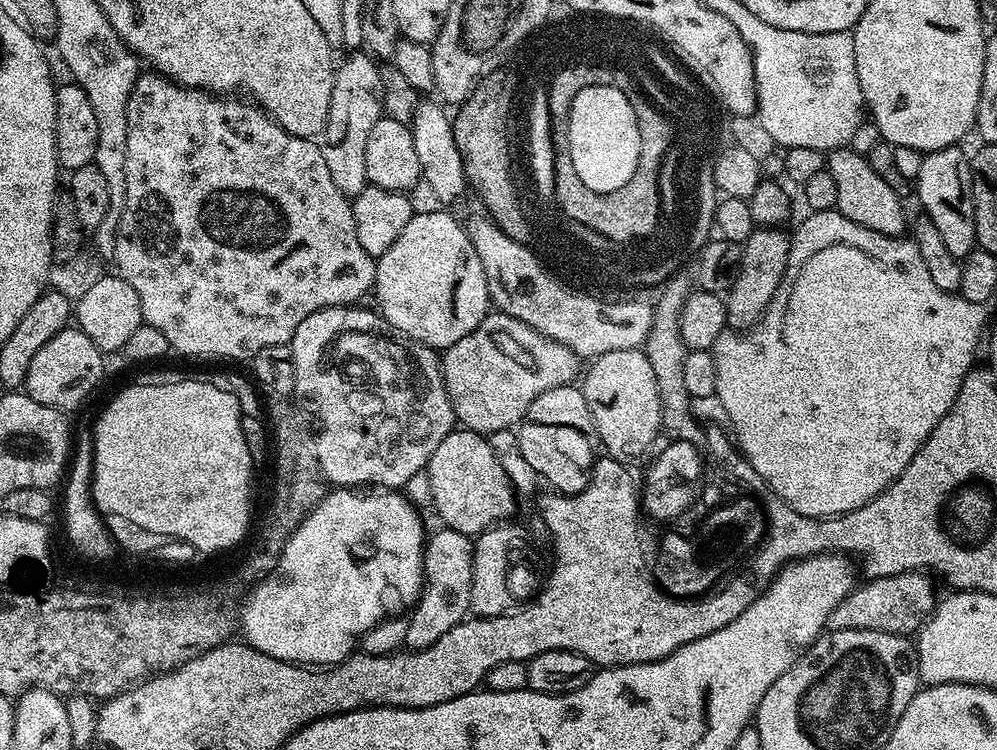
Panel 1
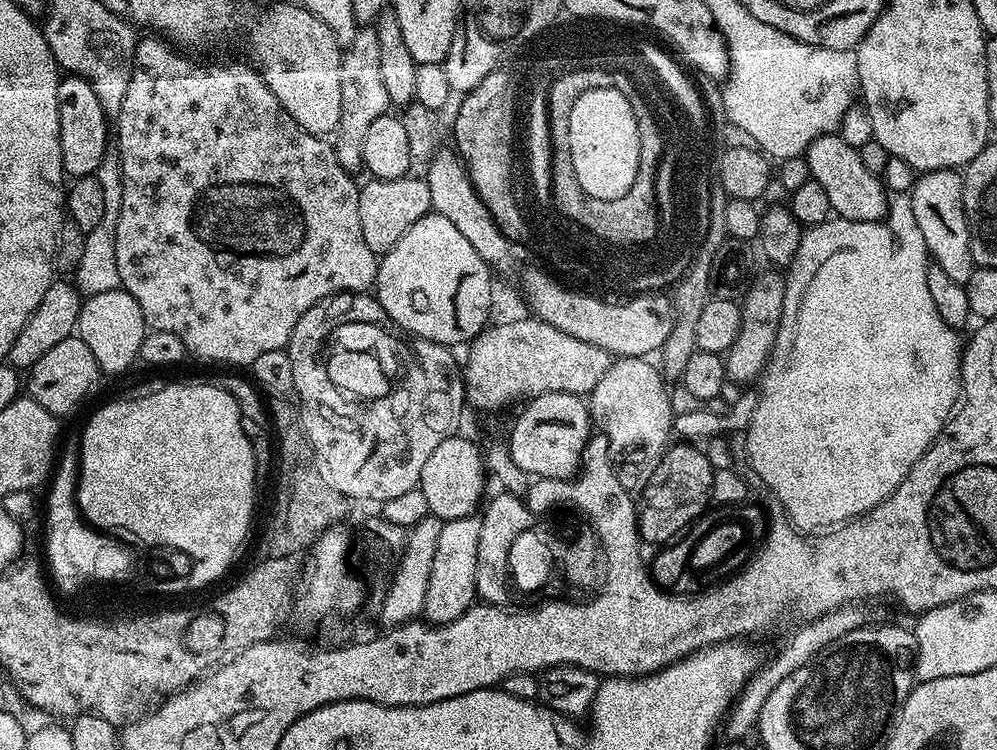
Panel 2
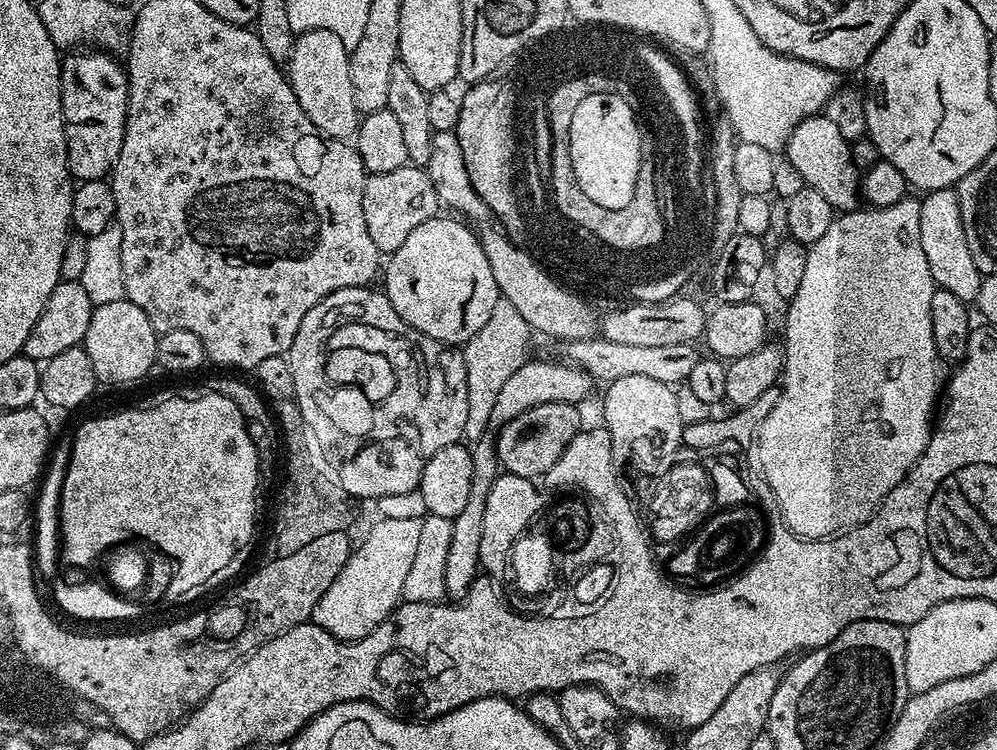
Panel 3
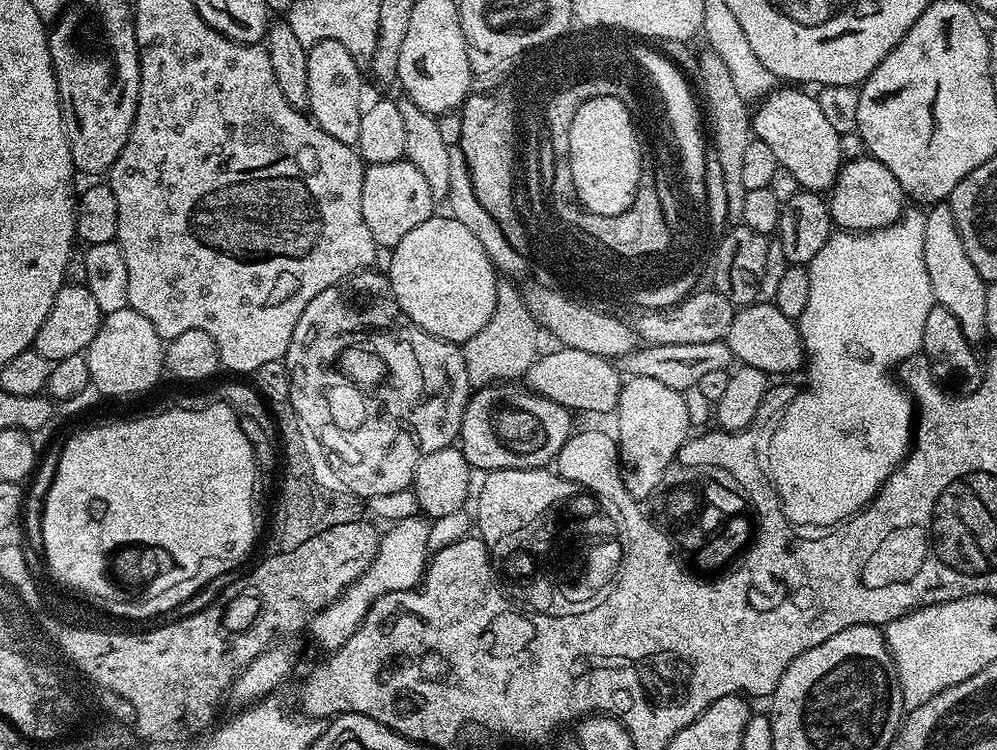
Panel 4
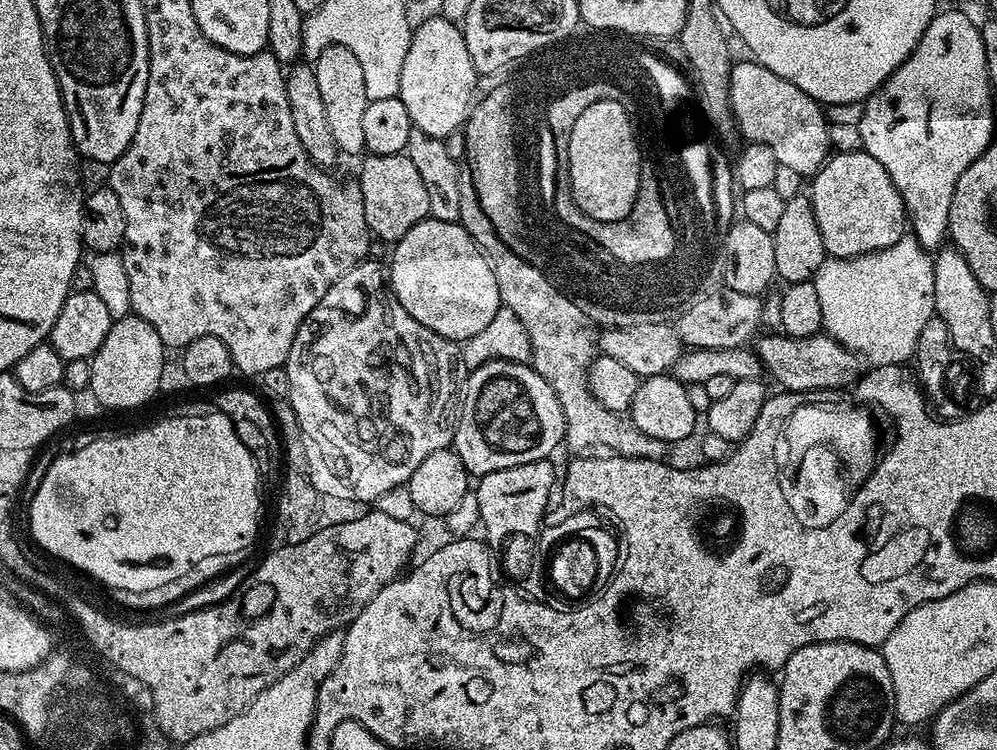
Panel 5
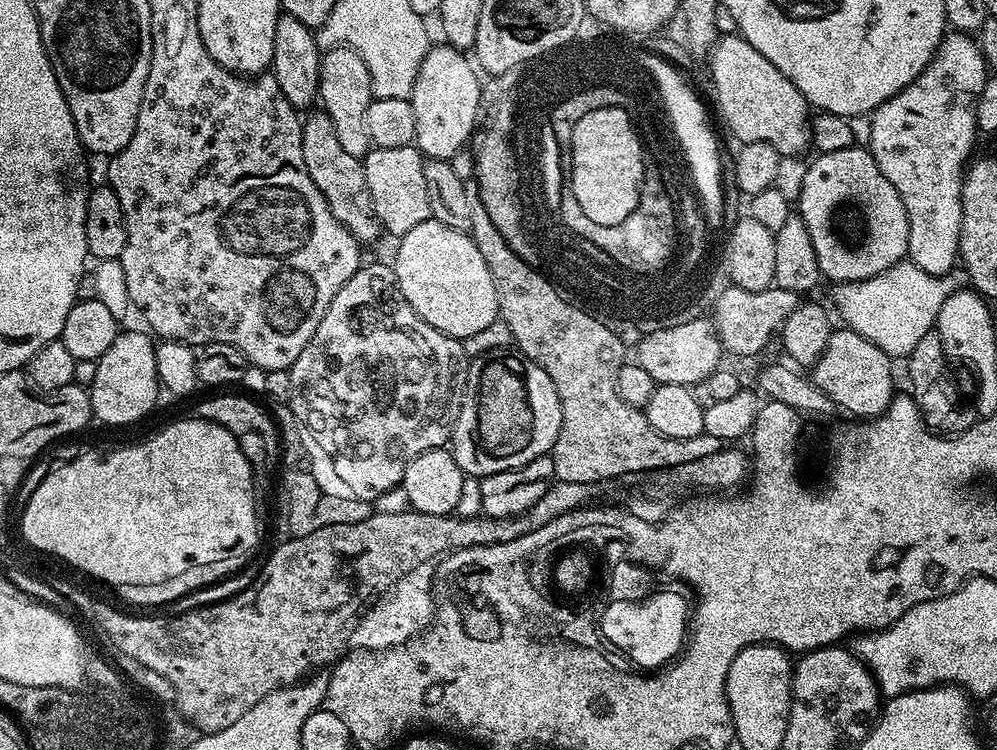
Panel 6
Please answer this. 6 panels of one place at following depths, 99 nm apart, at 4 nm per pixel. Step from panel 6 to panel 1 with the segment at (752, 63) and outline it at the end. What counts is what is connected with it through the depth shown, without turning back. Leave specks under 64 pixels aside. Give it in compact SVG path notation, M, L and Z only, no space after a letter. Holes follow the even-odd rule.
M848 146L833 148L826 156L826 170L834 178L834 186L838 186L835 211L850 218L850 222L858 222L858 226L866 226L866 230L887 236L905 235L910 224L910 216L904 213L905 201L873 169L867 155L860 155Z

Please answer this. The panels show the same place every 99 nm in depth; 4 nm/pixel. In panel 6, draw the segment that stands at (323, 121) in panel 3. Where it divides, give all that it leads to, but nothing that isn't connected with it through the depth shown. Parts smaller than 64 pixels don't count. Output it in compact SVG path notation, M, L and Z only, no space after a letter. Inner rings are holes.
M346 47L329 48L321 55L318 100L330 122L334 122L338 142L352 156L362 158L370 150L364 119L366 106L370 106L373 98L370 70L366 70L366 62L362 62L362 58L355 50Z

